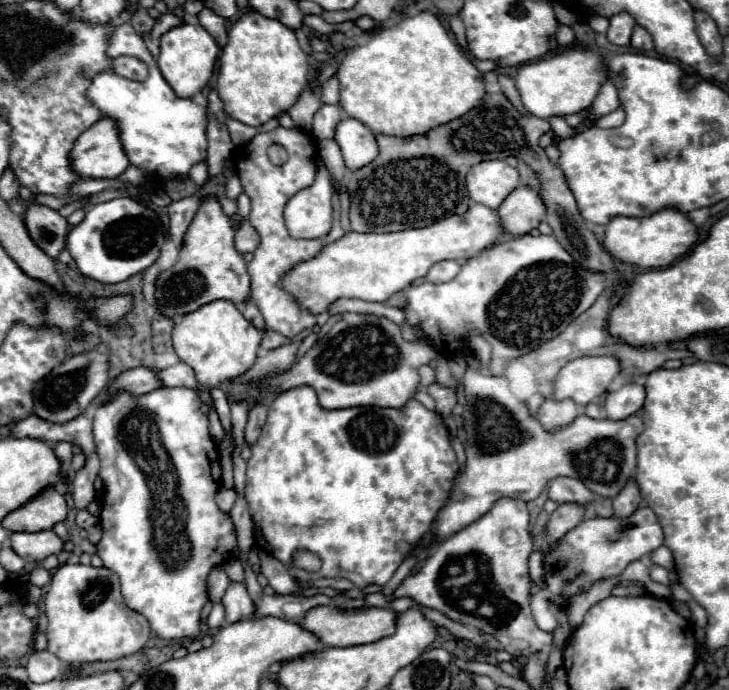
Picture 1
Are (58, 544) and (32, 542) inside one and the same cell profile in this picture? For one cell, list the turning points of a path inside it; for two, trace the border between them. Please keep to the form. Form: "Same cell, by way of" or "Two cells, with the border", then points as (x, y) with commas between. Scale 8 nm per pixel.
Same cell, by way of (45, 544)

